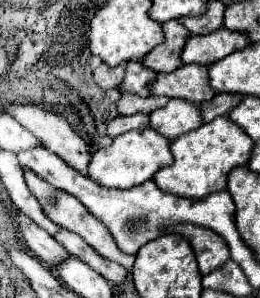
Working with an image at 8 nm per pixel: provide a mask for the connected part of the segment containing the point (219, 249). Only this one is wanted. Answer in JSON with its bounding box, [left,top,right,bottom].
[169,224,229,276]

